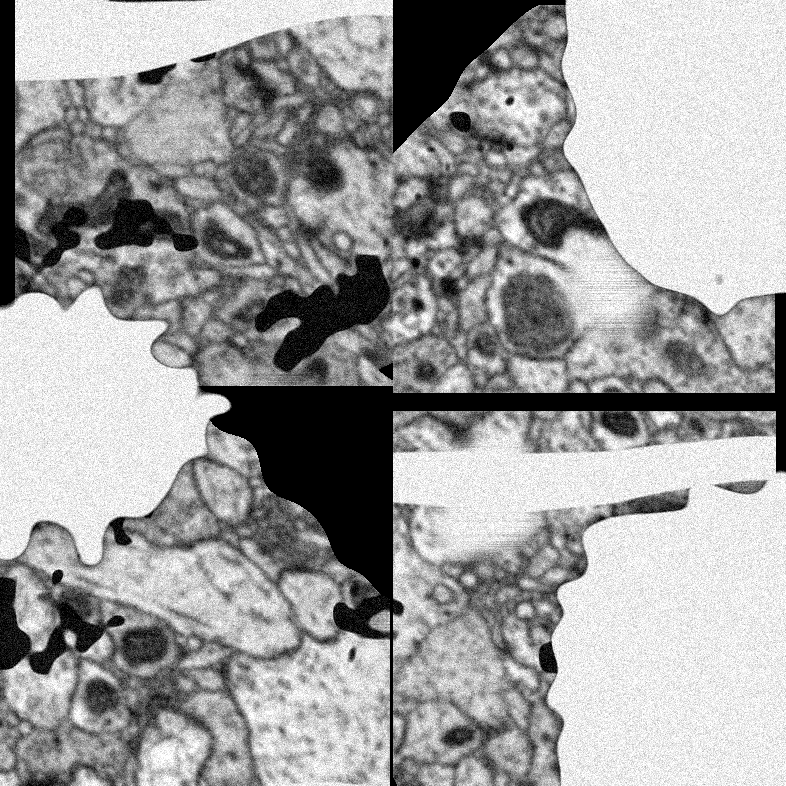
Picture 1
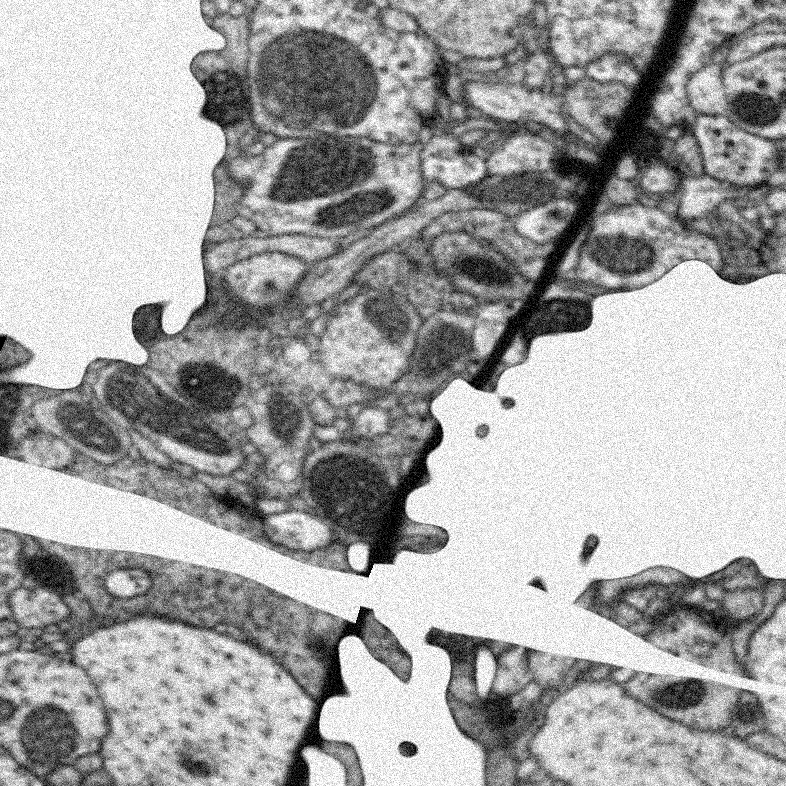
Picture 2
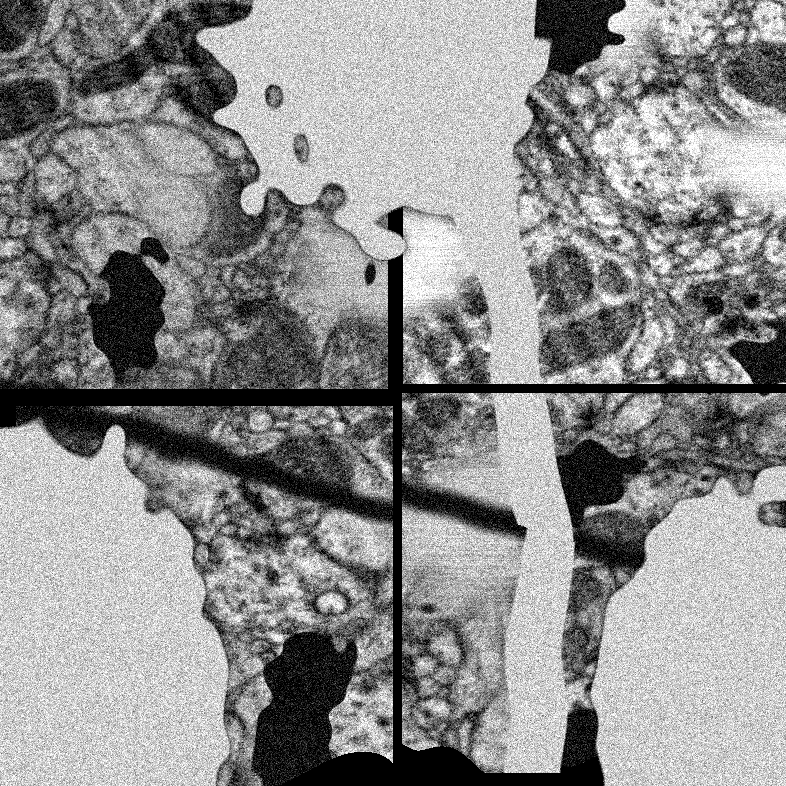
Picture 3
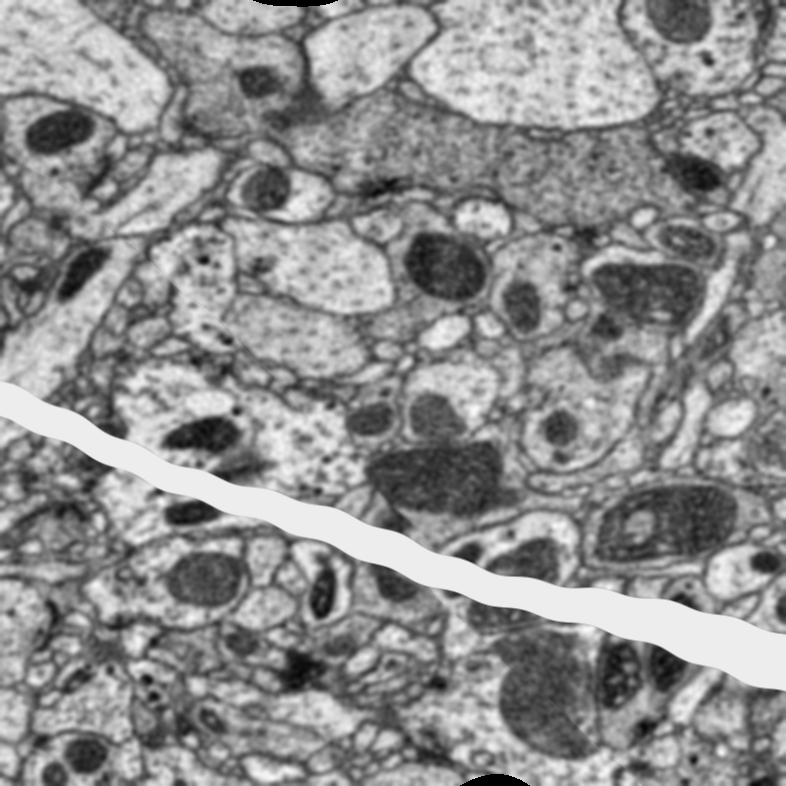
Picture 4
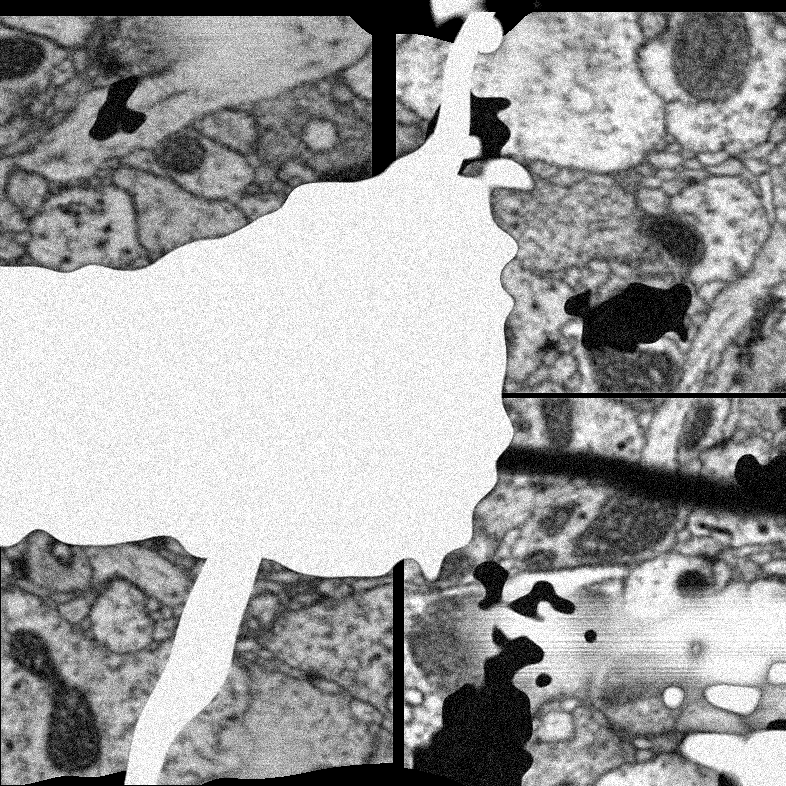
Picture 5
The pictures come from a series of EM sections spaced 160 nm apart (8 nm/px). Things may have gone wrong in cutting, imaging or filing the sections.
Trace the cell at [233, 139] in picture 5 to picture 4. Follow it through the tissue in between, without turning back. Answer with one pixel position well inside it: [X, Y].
[267, 153]

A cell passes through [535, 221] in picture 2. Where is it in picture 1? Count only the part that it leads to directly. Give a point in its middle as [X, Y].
[618, 427]

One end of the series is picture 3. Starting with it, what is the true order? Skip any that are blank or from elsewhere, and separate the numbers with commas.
3, 1, 5, 4, 2

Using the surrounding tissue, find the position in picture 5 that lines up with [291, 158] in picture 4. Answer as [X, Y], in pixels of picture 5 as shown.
[224, 123]

